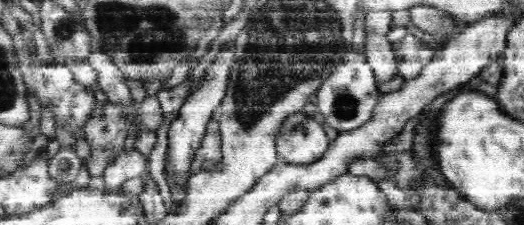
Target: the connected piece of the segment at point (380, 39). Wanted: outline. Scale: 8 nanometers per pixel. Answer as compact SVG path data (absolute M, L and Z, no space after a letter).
M369 33L365 37L364 56L375 73L377 83L387 83L398 73L392 44L385 35Z

